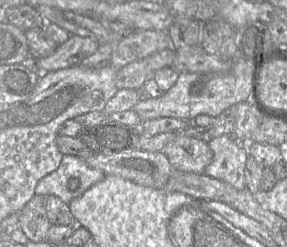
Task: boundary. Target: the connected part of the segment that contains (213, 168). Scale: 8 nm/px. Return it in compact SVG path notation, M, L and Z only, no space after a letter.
M232 135L214 138L208 142L208 146L213 153L213 160L206 167L204 174L224 181L237 189L246 188L247 146L236 141Z

